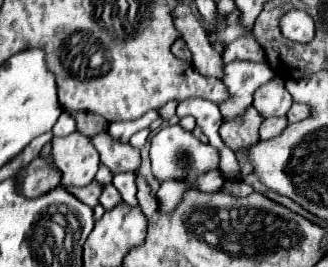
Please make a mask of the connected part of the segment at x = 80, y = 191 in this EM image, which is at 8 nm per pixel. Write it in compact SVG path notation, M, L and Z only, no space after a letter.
M93 181L93 183L85 185L85 187L69 187L69 191L73 191L73 195L79 197L89 207L95 207L99 203L99 195L103 191L103 185L97 183L97 181Z

